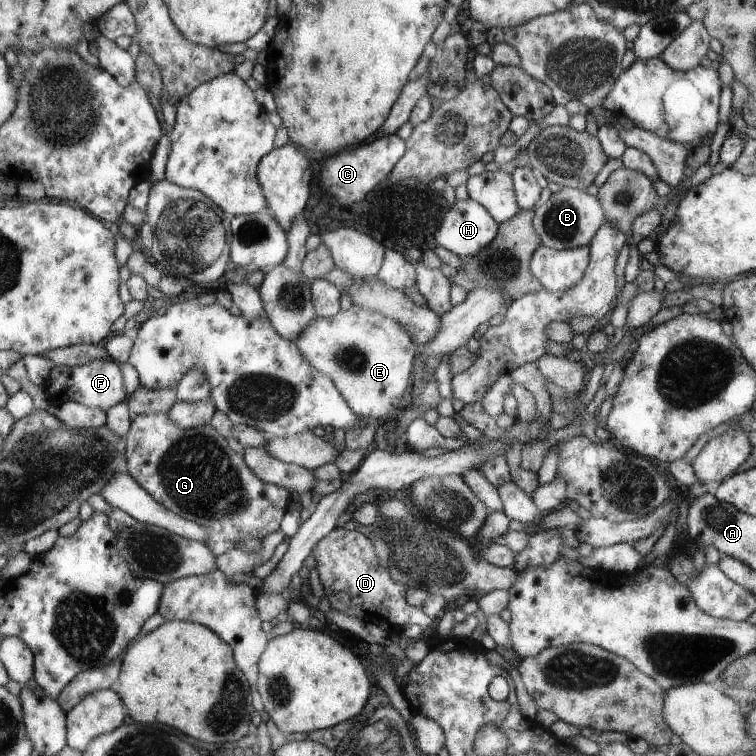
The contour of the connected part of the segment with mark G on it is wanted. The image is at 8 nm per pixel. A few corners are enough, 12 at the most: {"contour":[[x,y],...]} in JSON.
{"contour":[[134,418],[129,475],[212,554],[279,530],[290,490],[212,425]]}

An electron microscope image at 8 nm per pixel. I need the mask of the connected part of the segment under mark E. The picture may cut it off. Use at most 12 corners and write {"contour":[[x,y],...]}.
{"contour":[[353,304],[293,343],[356,416],[384,425],[420,344]]}

